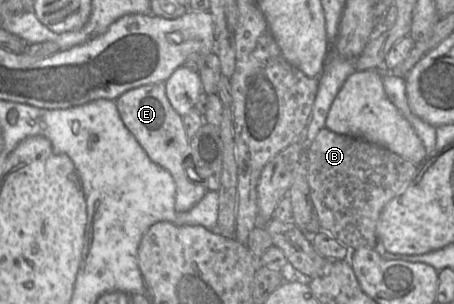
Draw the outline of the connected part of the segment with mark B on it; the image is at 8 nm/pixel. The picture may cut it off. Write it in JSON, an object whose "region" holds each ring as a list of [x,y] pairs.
{"region":[[[321,129],[308,152],[308,185],[320,227],[354,250],[377,246],[376,225],[384,207],[414,180],[419,165],[362,139]]]}

